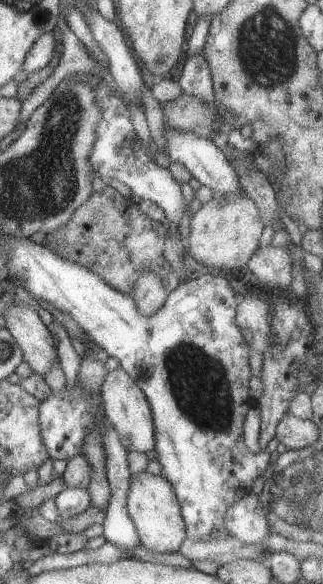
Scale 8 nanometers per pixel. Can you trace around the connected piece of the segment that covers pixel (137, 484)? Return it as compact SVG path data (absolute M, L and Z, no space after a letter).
M148 471L131 475L127 493L127 511L133 519L141 544L153 553L175 554L187 538L181 507L169 481Z

